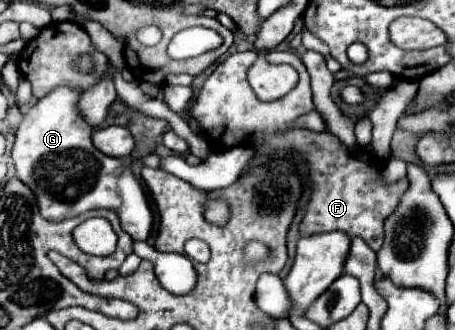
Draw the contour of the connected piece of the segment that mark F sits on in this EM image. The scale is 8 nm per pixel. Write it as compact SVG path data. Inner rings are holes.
M272 50L266 54L266 60L270 64L290 64L296 72L298 72L298 84L282 98L272 100L272 102L262 102L254 90L250 88L248 80L246 80L246 70L254 64L256 60L256 52L240 52L240 54L232 54L230 58L226 58L224 62L220 62L216 66L216 70L208 76L208 80L204 82L204 86L200 88L198 98L192 102L192 106L188 108L188 116L192 116L198 122L198 128L206 134L212 150L226 150L238 144L245 144L254 134L262 134L262 146L254 148L253 160L266 159L275 153L288 152L295 156L294 159L300 169L304 169L304 162L307 168L307 176L310 181L310 202L306 206L306 214L302 218L300 224L300 234L302 236L310 236L310 234L322 234L322 232L334 232L340 230L344 234L348 234L350 238L354 236L362 236L364 242L372 248L372 250L380 250L382 242L384 242L384 220L398 208L398 202L402 198L402 194L408 190L408 178L402 178L398 182L388 184L384 180L382 174L382 164L380 162L372 162L372 160L362 160L356 156L356 152L348 150L338 136L330 134L330 132L312 132L312 130L304 130L304 128L294 128L292 122L314 110L312 104L312 90L310 90L310 76L306 66L302 64L300 56L292 54L292 52L280 52L280 50Z

